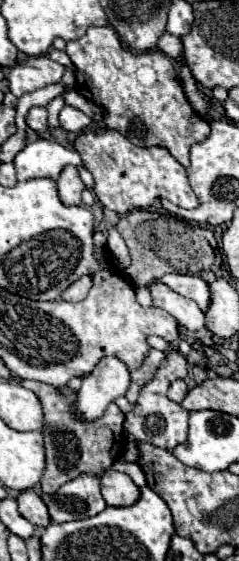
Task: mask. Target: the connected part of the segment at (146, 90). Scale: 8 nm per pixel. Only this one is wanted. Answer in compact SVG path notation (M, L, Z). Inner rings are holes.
M90 27L84 37L66 45L66 53L76 67L76 91L104 107L104 127L122 131L122 135L140 147L164 145L178 159L178 163L184 167L190 165L190 147L210 135L210 125L190 107L170 57L166 57L162 51L132 51L124 47L112 27Z

